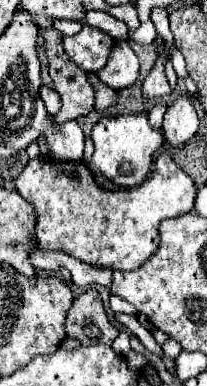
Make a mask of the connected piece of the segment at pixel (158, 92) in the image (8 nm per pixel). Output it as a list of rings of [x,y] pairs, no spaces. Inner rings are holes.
[[[158,54],[150,74],[146,76],[146,80],[142,84],[142,94],[150,96],[150,98],[162,98],[162,96],[172,92],[172,88],[168,84],[168,78],[166,78],[166,72],[164,72],[164,64],[166,64],[166,58]]]

